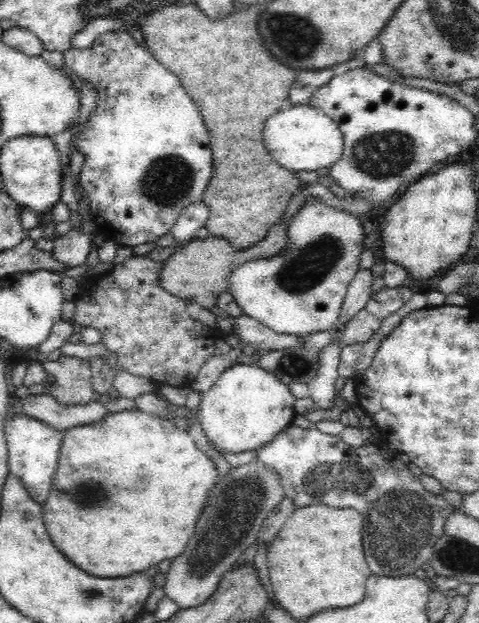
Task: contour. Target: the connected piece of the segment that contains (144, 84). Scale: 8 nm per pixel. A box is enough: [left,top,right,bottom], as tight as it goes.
[63,30,213,248]

